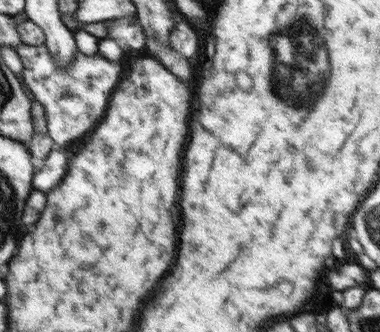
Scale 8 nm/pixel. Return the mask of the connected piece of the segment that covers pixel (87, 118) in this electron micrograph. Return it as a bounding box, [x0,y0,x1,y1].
[17,43,124,146]

